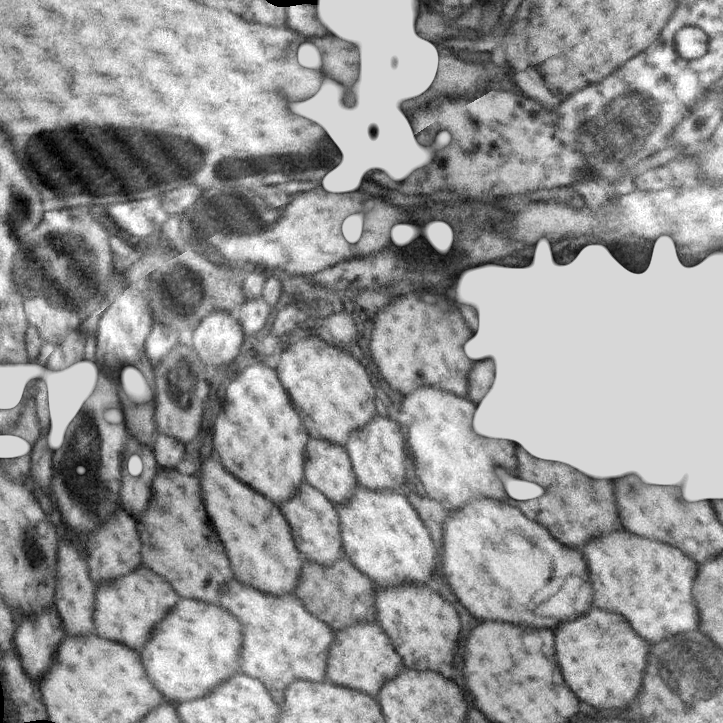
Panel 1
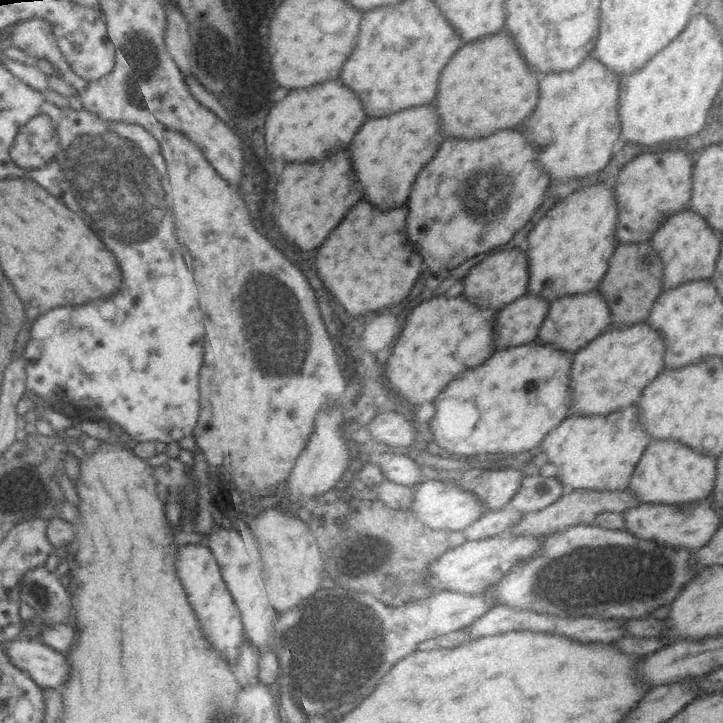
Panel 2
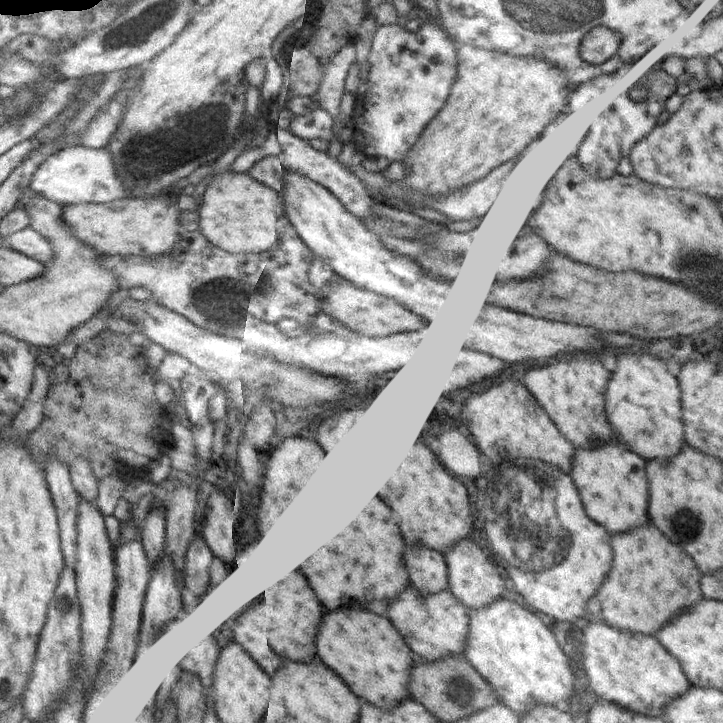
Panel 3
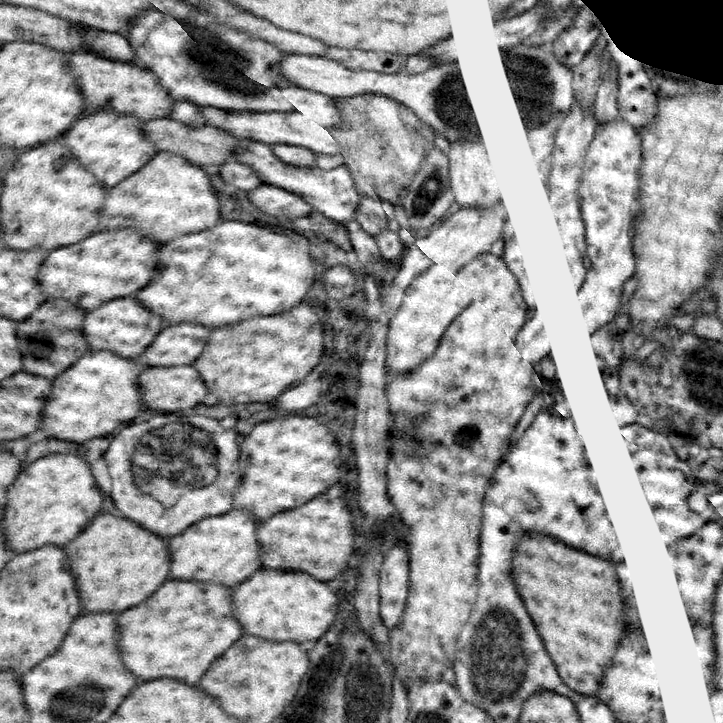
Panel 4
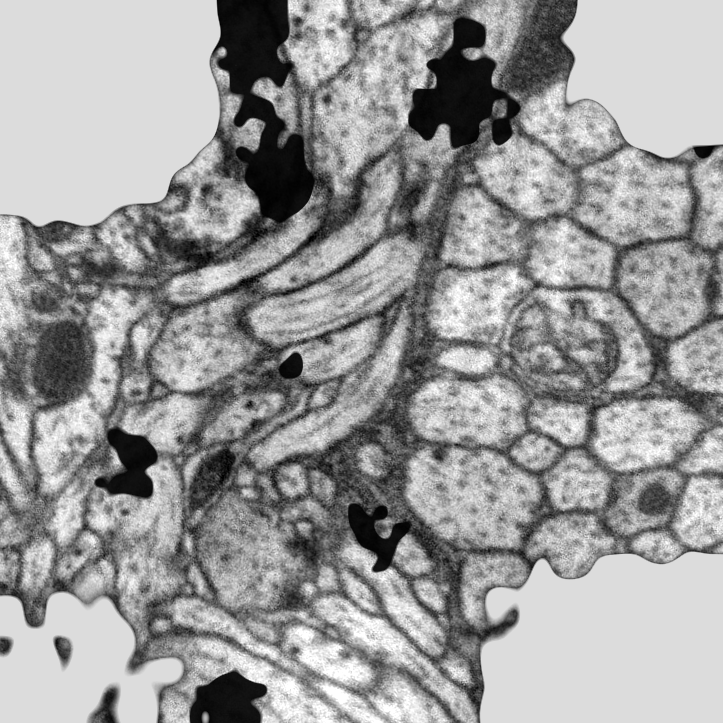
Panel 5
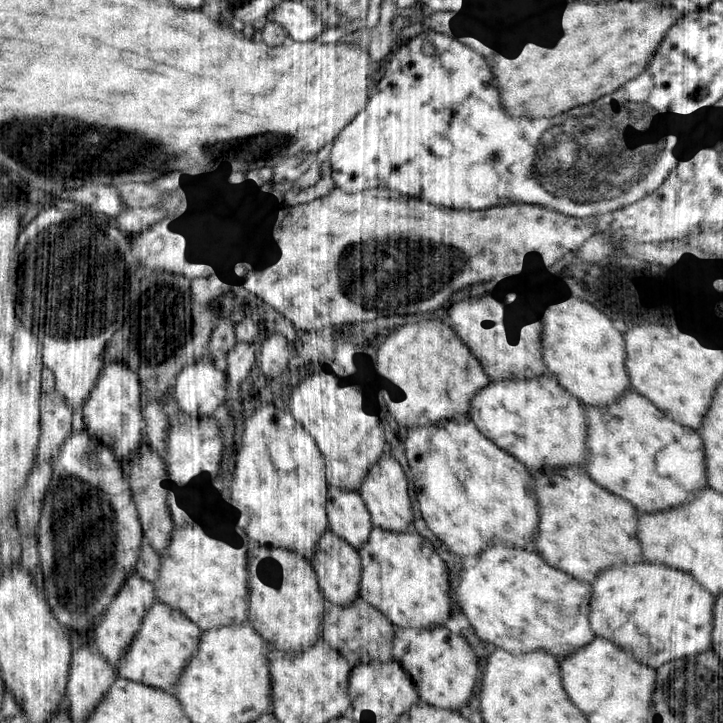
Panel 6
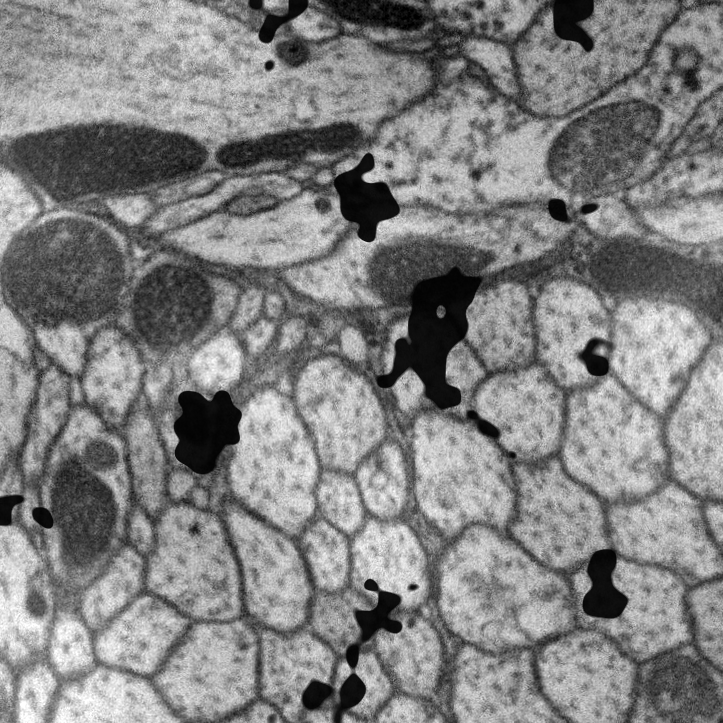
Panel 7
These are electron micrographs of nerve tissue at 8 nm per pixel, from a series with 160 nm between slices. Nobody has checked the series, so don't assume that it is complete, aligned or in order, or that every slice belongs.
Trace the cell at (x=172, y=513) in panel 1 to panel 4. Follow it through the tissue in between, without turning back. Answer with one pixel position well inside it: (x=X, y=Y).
(x=165, y=197)

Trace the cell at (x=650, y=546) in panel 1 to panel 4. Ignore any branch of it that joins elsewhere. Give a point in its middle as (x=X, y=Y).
(x=31, y=606)

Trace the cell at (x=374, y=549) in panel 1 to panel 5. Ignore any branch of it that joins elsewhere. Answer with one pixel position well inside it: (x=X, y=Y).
(x=632, y=434)

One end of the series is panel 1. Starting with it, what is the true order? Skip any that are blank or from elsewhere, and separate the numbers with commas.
1, 7, 6, 2, 4, 5, 3

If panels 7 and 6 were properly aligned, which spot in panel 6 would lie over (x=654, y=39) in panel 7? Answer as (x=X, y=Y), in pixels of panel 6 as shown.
(x=662, y=40)

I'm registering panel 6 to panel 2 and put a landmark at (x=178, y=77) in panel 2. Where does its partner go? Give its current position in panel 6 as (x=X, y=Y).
(x=665, y=241)

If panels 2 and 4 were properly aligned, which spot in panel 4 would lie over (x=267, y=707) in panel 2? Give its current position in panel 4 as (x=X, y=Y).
(x=597, y=87)

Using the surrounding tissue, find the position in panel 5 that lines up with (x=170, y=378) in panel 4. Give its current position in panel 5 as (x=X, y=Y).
(x=535, y=429)

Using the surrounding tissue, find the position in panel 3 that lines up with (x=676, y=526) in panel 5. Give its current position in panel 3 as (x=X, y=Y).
(x=433, y=716)

